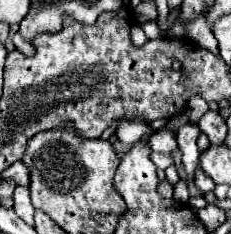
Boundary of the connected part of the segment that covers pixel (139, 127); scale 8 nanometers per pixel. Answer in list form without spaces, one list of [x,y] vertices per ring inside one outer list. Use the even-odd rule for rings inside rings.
[[[121,121],[115,129],[115,137],[127,147],[133,147],[141,137],[150,136],[152,133],[147,123],[137,123],[137,121]]]

